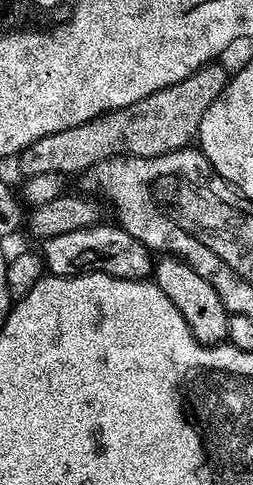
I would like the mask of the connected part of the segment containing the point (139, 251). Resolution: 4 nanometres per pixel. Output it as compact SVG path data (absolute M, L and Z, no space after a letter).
M97 223L88 229L66 231L66 235L54 235L43 242L42 256L47 272L54 277L74 277L77 273L105 273L123 281L143 281L151 278L154 273L154 253L145 247L134 235L120 228L115 223Z

